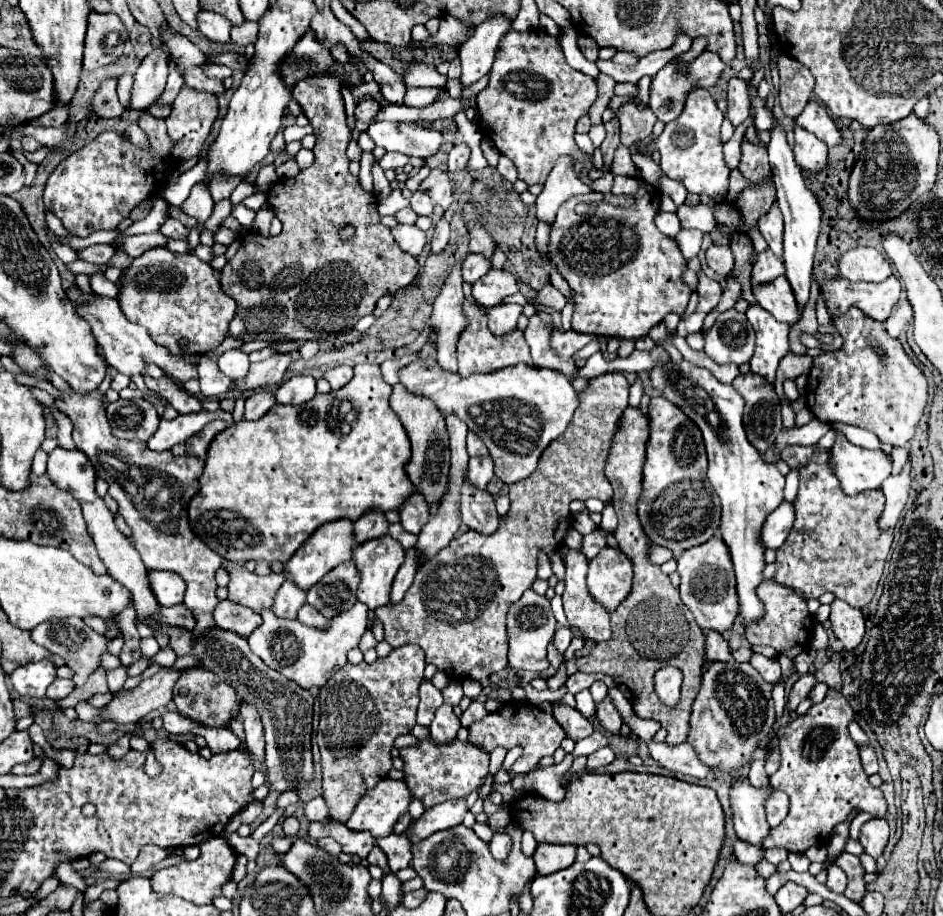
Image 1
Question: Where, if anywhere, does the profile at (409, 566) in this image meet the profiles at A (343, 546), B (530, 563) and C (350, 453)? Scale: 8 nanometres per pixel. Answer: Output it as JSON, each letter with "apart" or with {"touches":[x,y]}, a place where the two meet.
{"A":"apart","B":{"touches":[414,575]},"C":"apart"}

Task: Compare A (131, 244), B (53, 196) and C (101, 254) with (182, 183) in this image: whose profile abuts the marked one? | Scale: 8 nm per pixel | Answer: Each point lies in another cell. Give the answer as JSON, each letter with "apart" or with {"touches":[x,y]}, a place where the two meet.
{"A":"apart","B":{"touches":[163,187]},"C":"apart"}

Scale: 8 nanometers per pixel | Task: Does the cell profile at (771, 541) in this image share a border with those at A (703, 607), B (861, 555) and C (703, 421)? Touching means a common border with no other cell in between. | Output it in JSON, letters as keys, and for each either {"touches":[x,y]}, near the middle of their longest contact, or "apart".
{"A":"apart","B":{"touches":[790,527]},"C":{"touches":[763,525]}}

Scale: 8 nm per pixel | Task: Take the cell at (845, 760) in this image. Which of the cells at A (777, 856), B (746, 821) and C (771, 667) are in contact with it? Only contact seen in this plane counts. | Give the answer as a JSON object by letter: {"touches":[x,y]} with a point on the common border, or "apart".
{"A":{"touches":[777,846]},"B":{"touches":[765,836]},"C":"apart"}

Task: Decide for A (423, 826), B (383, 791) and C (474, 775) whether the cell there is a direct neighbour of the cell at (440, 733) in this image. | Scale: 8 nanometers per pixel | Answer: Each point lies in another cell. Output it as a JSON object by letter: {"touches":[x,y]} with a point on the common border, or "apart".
{"A":"apart","B":"apart","C":{"touches":[441,743]}}

